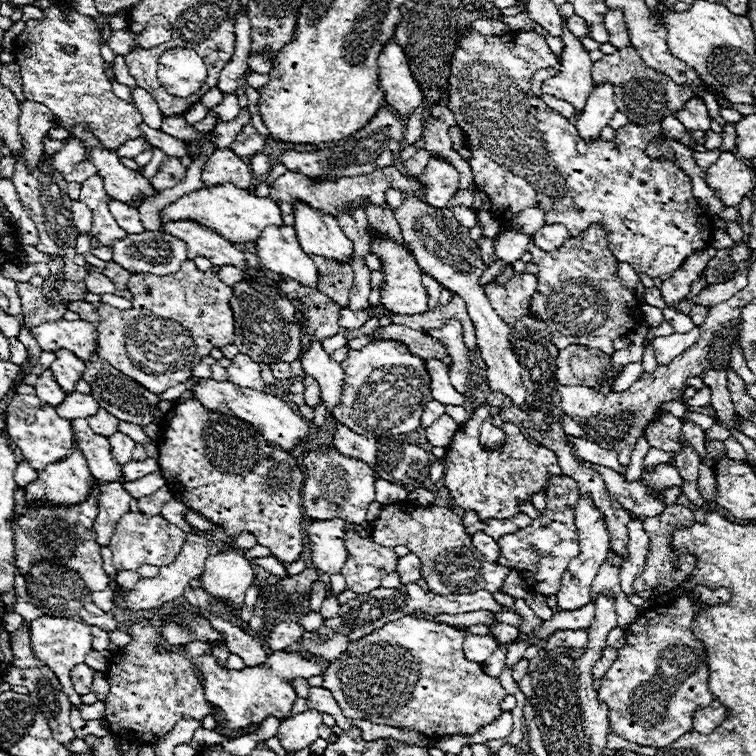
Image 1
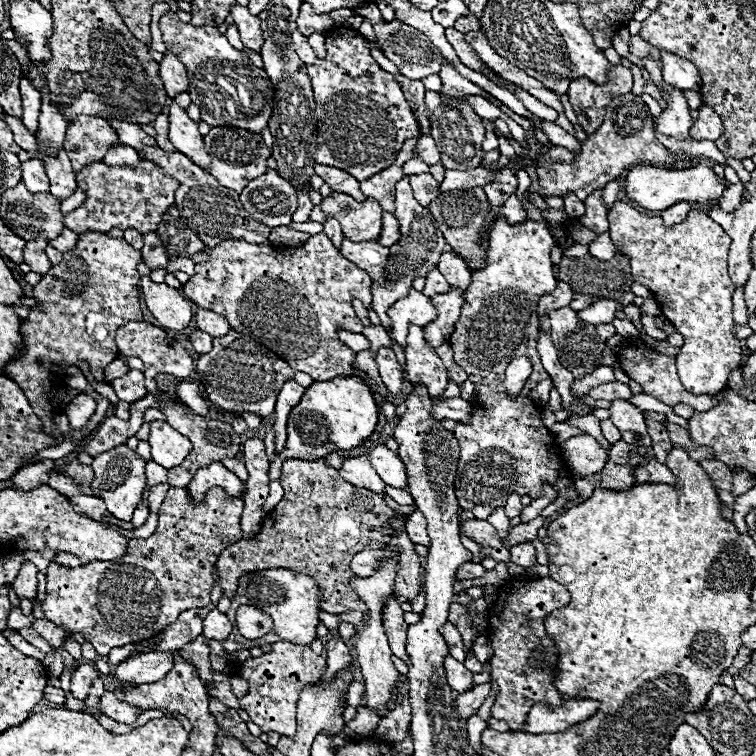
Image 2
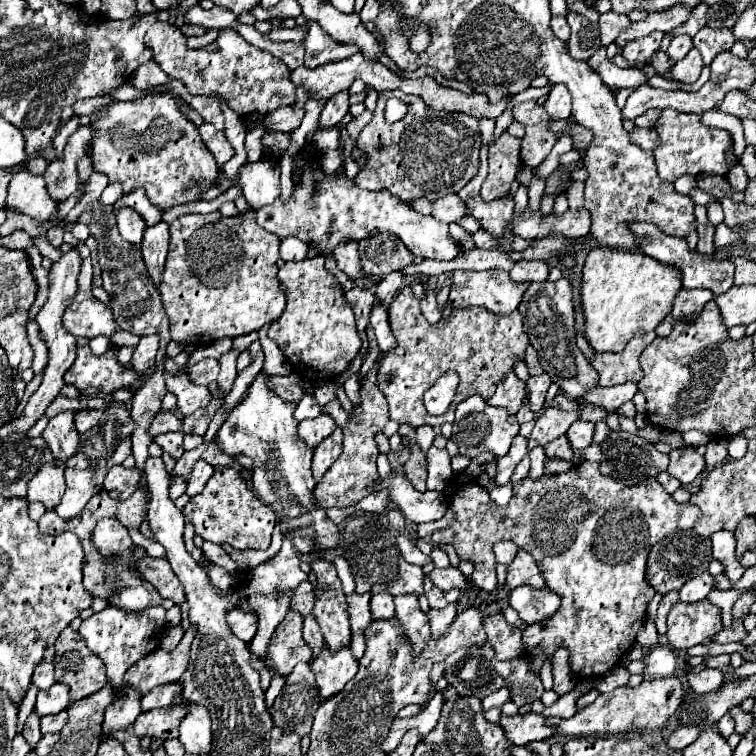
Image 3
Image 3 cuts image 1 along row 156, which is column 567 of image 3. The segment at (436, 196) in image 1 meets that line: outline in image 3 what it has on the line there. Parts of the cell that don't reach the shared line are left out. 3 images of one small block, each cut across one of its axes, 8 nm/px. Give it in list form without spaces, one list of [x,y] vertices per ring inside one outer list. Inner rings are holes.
[[[576,420],[568,432],[566,432],[566,438],[570,442],[570,446],[574,450],[582,450],[586,446],[592,444],[592,422],[584,422],[584,420]]]

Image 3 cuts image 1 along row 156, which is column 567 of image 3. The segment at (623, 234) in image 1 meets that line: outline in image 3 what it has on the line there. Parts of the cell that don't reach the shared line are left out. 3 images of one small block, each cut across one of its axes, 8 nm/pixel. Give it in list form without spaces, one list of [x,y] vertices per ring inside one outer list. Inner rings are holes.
[[[584,462],[578,468],[574,466],[562,474],[546,474],[540,482],[524,478],[514,484],[514,496],[508,506],[496,506],[488,498],[488,490],[476,482],[454,482],[450,508],[456,512],[456,522],[448,530],[434,532],[432,542],[436,546],[452,544],[460,560],[470,560],[474,564],[474,574],[470,576],[472,582],[478,588],[492,592],[496,590],[496,558],[492,546],[500,540],[512,540],[518,544],[518,548],[534,556],[546,580],[546,588],[562,598],[554,616],[524,628],[524,654],[520,658],[532,660],[530,672],[534,674],[540,674],[544,660],[552,658],[558,648],[566,648],[570,652],[570,670],[578,678],[600,678],[610,668],[618,666],[624,654],[634,646],[636,634],[646,622],[646,606],[656,594],[644,576],[650,548],[672,530],[692,528],[702,516],[700,508],[696,508],[692,502],[674,502],[656,478],[646,478],[640,484],[624,486],[610,476],[604,476],[600,472],[600,462]]]

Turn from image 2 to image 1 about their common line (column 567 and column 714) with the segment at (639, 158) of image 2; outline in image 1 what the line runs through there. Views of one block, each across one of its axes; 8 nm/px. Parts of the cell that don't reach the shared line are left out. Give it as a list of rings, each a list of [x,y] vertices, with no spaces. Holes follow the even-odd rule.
[[[722,152],[720,158],[706,170],[706,184],[718,200],[734,208],[754,188],[752,170],[732,152]]]

